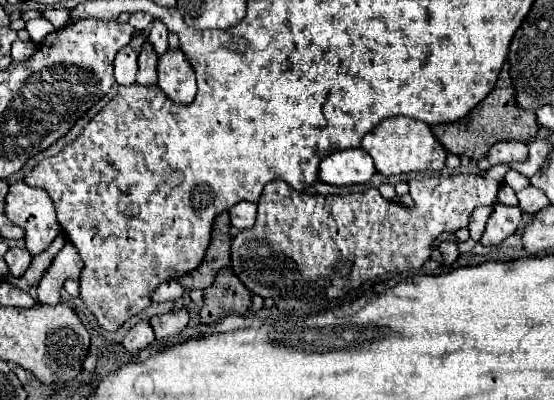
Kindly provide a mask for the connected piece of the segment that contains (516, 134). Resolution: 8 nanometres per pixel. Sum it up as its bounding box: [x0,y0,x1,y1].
[431,62,537,160]

